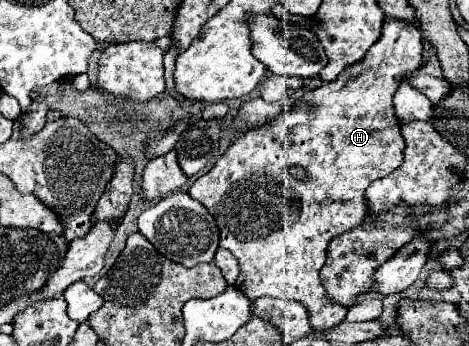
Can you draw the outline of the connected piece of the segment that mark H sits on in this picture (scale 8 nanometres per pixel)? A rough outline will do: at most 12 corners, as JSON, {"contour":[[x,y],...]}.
{"contour":[[422,34],[244,132],[188,194],[250,300],[348,312],[318,274],[404,160],[392,96]]}

